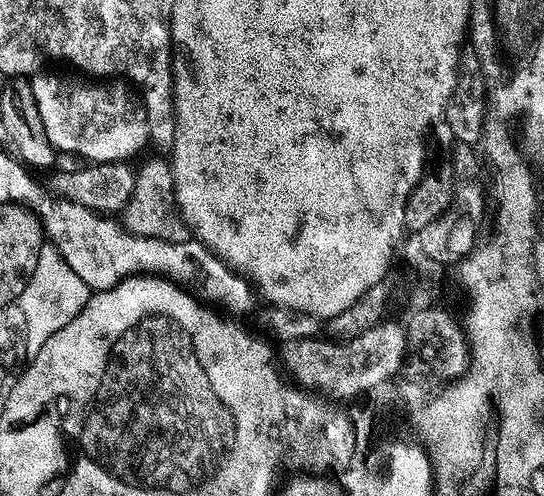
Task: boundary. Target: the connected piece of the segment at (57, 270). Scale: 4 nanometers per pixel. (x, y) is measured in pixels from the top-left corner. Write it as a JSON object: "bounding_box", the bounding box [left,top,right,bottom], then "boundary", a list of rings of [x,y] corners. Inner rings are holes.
{"bounding_box":[16,250,92,353],"boundary":[[[57,250],[42,251],[28,286],[24,286],[24,294],[16,302],[24,310],[24,318],[28,318],[28,346],[31,353],[39,352],[58,330],[77,318],[91,295],[92,289],[82,281],[80,274],[76,274],[76,270],[72,270],[72,266],[68,266]]]}

